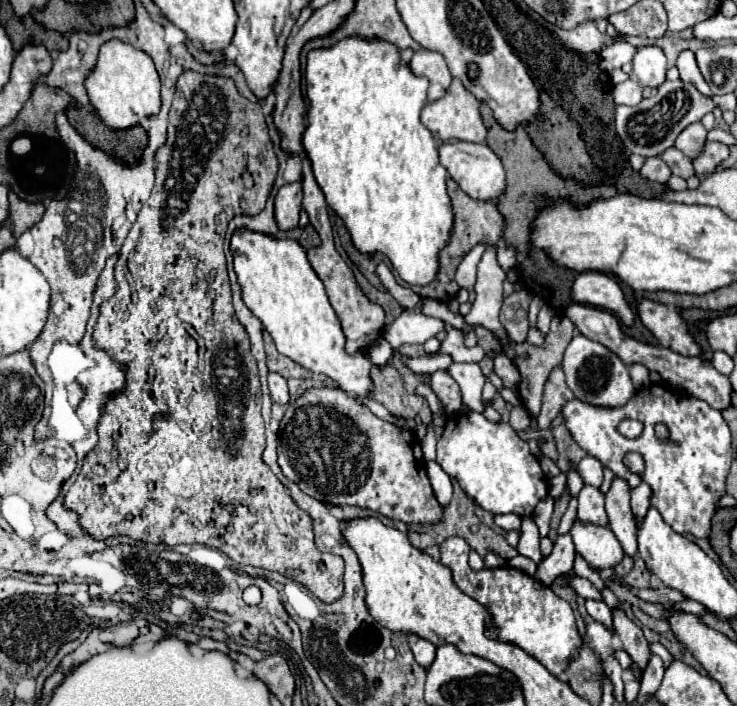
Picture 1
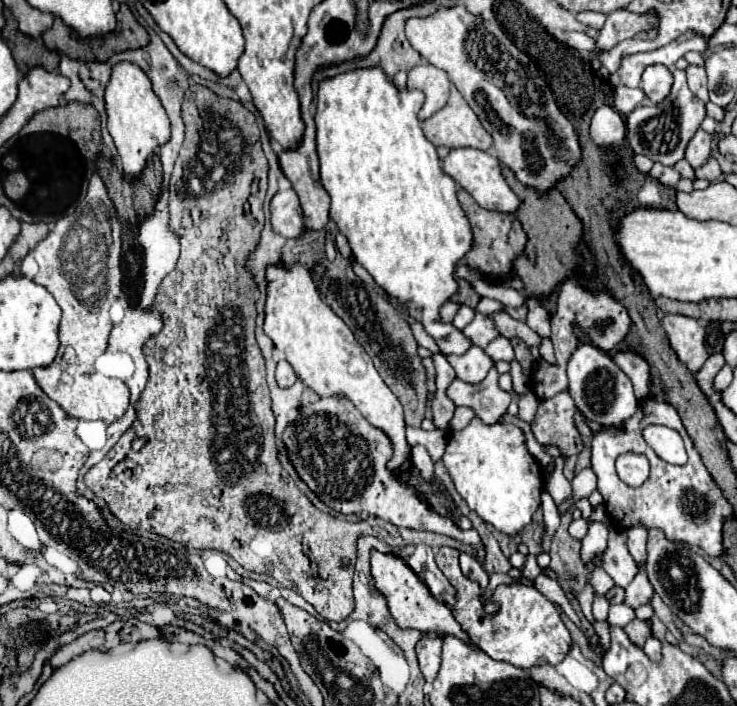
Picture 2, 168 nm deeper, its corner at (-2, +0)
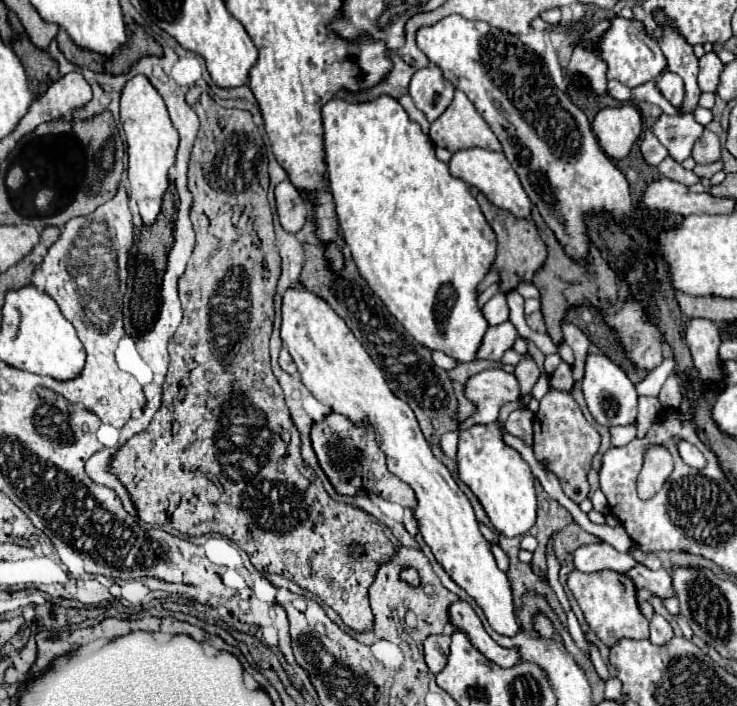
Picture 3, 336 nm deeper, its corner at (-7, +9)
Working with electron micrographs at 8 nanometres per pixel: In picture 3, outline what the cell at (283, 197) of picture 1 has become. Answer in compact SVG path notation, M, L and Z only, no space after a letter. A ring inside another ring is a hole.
M289 180L277 184L275 202L277 202L277 214L283 230L291 234L299 232L307 220L311 204L299 194L299 190Z

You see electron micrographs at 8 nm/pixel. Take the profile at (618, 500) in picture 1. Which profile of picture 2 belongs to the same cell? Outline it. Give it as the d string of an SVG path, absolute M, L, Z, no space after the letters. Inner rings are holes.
M640 567L640 573L636 575L636 579L626 587L626 597L624 597L624 605L638 609L640 605L646 605L652 601L654 595L654 587L650 585L644 569Z

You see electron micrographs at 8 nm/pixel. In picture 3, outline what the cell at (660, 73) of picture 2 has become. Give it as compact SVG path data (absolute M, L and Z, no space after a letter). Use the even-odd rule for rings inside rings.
M665 70L657 78L657 88L673 106L679 106L683 102L683 80L679 74Z

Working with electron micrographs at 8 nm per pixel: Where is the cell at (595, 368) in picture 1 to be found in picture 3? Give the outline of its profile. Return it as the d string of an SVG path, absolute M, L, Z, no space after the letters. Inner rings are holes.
M587 354L585 360L585 376L581 382L585 402L593 418L603 426L617 426L617 424L631 424L637 418L637 390L635 384L627 378L627 374L611 362L607 356L601 354Z

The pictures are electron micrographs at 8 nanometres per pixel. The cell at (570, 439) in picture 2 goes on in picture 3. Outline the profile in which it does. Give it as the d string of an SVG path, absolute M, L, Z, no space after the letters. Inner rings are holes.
M549 390L541 398L539 412L535 416L535 446L533 452L537 460L549 460L549 470L559 478L563 492L573 500L573 502L583 502L589 494L589 484L587 484L587 472L591 468L591 458L599 450L601 436L591 426L571 392L565 390Z

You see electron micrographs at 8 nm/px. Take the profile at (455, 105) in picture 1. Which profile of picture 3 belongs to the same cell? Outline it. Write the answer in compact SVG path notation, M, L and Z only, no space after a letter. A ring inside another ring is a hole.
M455 90L451 106L431 124L429 138L435 146L443 146L451 152L473 146L501 150L497 136L461 90Z

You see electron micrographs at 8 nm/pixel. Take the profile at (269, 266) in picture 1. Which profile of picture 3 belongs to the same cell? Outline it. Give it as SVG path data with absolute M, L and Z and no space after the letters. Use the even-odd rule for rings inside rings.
M287 288L281 306L281 340L297 364L303 384L317 400L323 400L333 412L347 416L351 422L361 424L367 420L371 424L377 434L377 444L387 456L387 468L417 494L415 518L437 562L471 598L475 598L495 632L513 636L519 630L519 620L513 608L511 586L505 572L497 568L489 542L479 532L467 496L459 490L445 464L433 456L413 410L389 390L383 372L347 328L345 320L321 296L307 288Z

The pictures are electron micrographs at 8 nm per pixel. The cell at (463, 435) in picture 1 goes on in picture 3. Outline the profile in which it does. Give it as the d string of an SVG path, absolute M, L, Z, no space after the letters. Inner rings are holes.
M499 422L471 426L459 432L457 472L459 478L479 498L495 530L503 532L505 536L523 536L535 524L535 476L523 456L515 448L505 444L503 428L499 426Z

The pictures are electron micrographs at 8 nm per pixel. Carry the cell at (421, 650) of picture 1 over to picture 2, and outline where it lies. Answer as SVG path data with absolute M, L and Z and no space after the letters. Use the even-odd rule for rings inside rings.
M426 635L416 645L420 671L428 683L436 679L436 673L440 669L440 655L442 655L442 639L438 635Z

